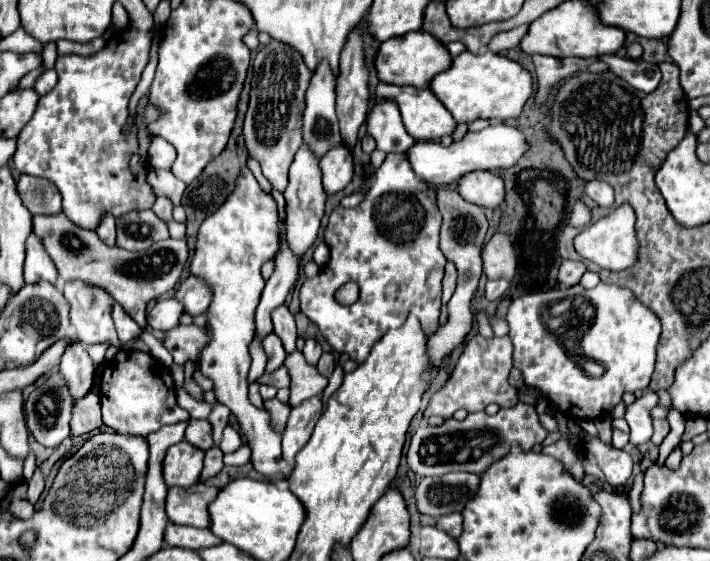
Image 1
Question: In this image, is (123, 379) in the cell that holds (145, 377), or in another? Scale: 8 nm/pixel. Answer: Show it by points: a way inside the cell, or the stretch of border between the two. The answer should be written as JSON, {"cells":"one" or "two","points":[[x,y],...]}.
{"cells":"one","points":[[128,384]]}

